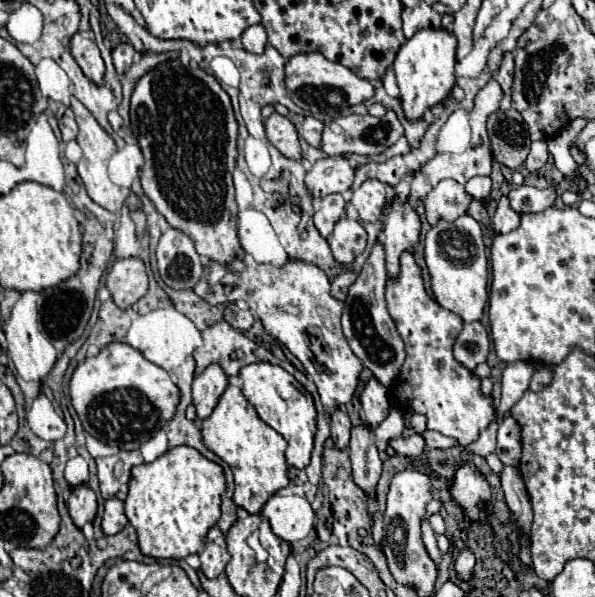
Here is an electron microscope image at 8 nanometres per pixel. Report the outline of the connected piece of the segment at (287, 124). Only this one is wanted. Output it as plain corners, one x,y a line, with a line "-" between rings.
274,112
264,120
264,130
266,130
268,142
276,146
286,158
296,158
296,160
302,158
296,128
286,116
280,116
278,112

